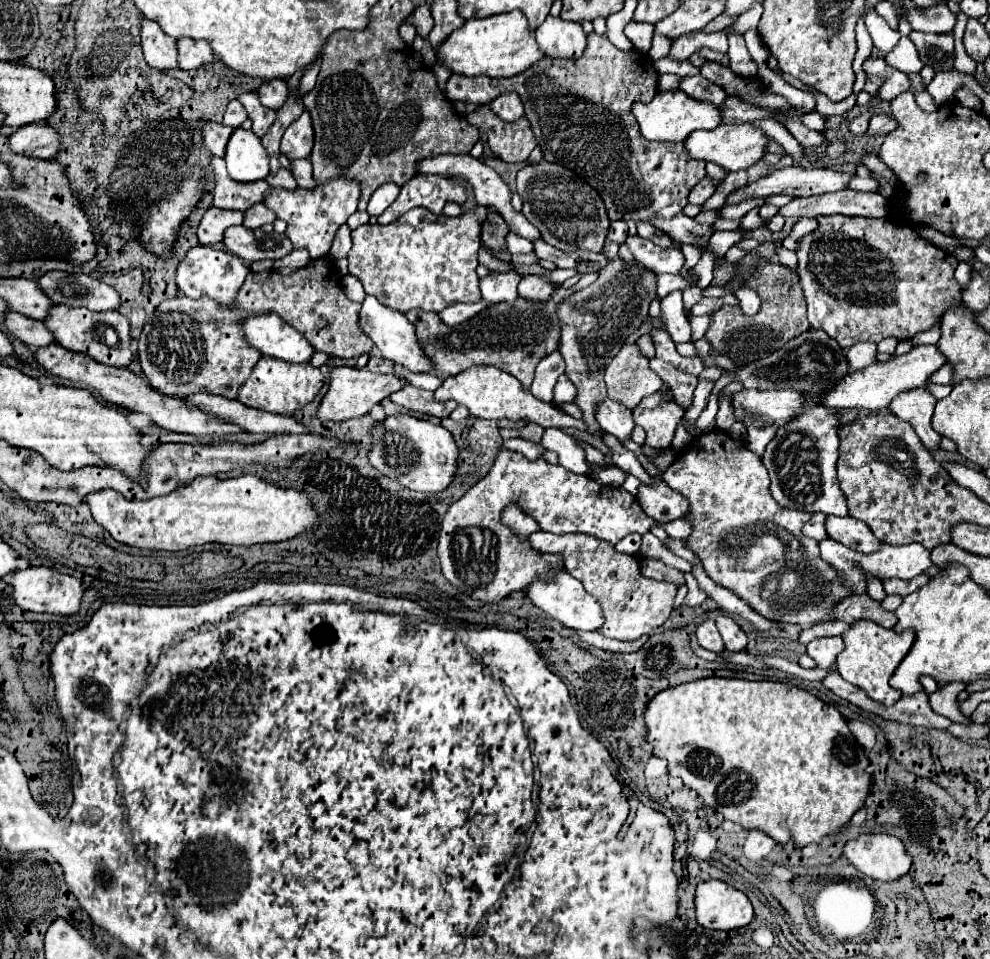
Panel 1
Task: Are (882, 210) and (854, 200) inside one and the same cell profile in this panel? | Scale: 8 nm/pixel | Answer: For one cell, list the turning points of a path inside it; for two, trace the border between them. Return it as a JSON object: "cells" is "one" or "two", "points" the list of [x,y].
{"cells":"one","points":[[870,205]]}

